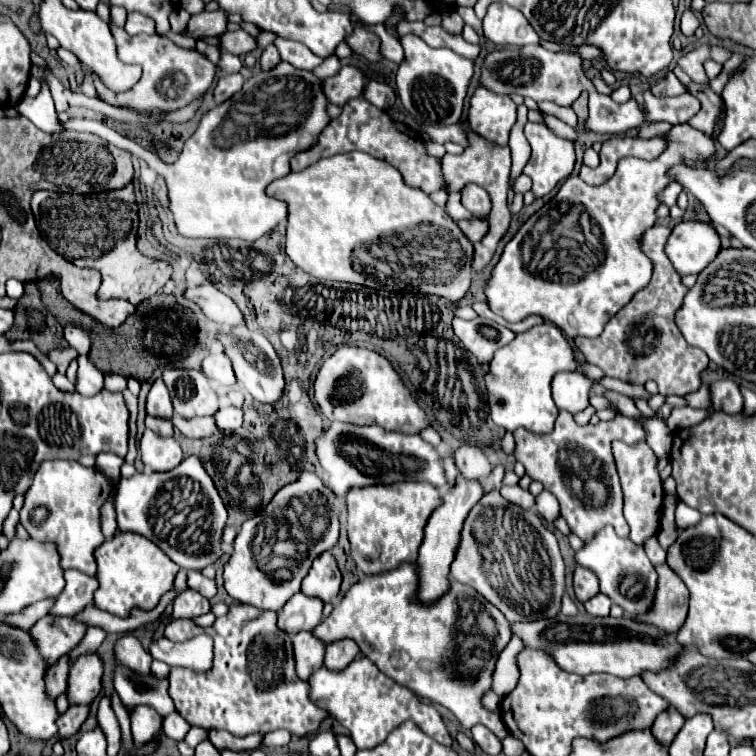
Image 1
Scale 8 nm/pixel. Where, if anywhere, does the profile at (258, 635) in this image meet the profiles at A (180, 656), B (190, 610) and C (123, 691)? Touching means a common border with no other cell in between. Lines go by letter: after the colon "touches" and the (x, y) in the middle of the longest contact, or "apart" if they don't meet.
A: touches (190, 639)
B: touches (183, 618)
C: touches (170, 695)

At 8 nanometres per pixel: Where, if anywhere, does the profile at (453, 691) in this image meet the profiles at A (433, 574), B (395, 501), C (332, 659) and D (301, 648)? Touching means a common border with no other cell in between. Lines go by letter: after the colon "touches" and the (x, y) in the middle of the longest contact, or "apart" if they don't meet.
A: touches (416, 589)
B: touches (387, 571)
C: touches (344, 639)
D: touches (317, 637)

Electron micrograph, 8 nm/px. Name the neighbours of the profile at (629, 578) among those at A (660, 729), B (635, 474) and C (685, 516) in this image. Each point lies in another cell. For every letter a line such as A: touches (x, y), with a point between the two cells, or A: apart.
A: apart
B: touches (634, 541)
C: apart

